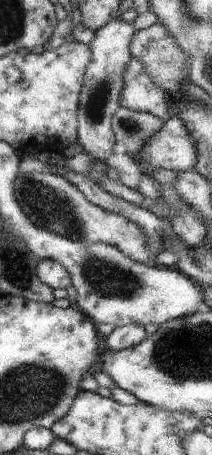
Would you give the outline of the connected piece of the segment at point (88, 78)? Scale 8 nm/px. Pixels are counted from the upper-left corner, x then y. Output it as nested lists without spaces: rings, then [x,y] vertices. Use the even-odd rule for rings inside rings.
[[[114,18],[99,28],[95,32],[94,40],[89,43],[91,61],[86,67],[84,84],[79,94],[77,140],[82,144],[84,153],[94,161],[106,163],[113,153],[112,146],[116,140],[111,120],[120,107],[123,74],[132,58],[129,46],[134,33],[132,24],[121,18]]]

